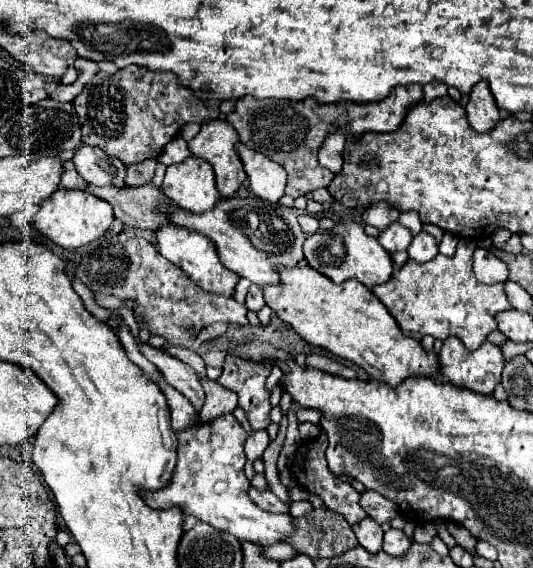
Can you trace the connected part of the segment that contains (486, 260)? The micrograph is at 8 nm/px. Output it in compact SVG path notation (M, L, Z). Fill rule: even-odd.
M477 248L473 252L473 272L481 284L505 282L509 276L507 264L499 260L497 256L493 256L493 252L483 250L483 248Z

